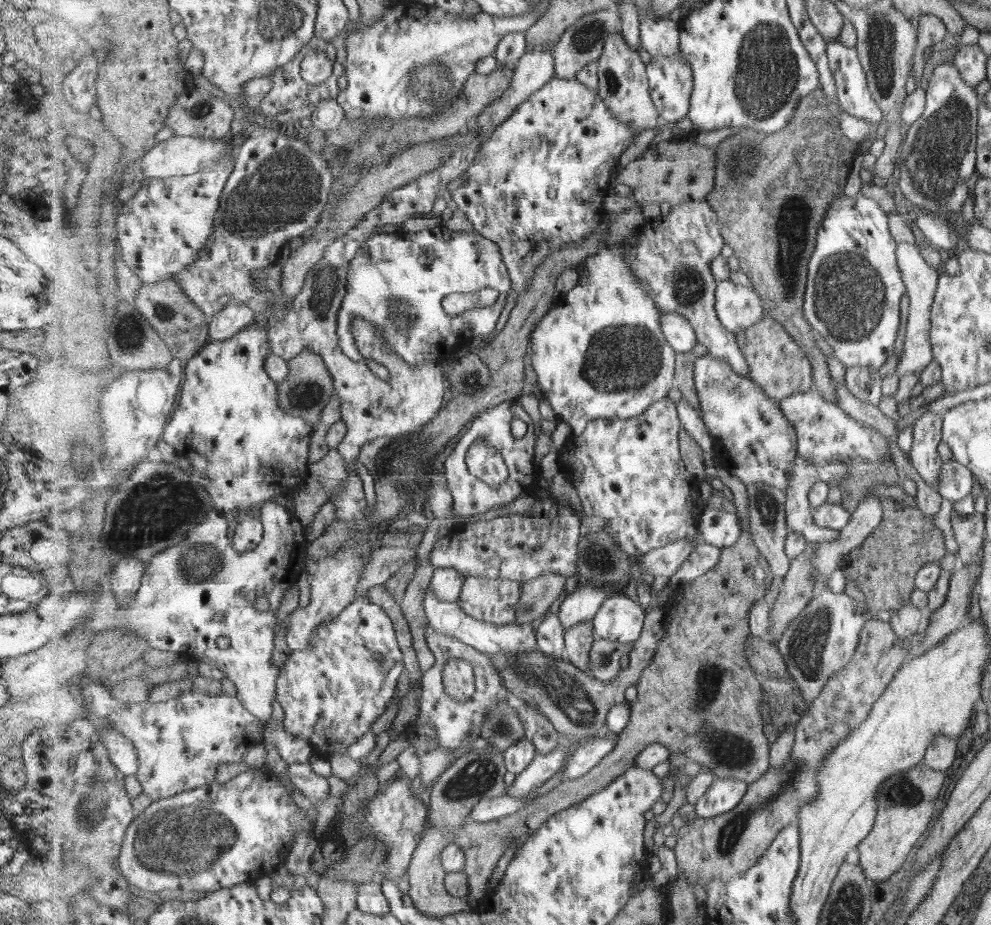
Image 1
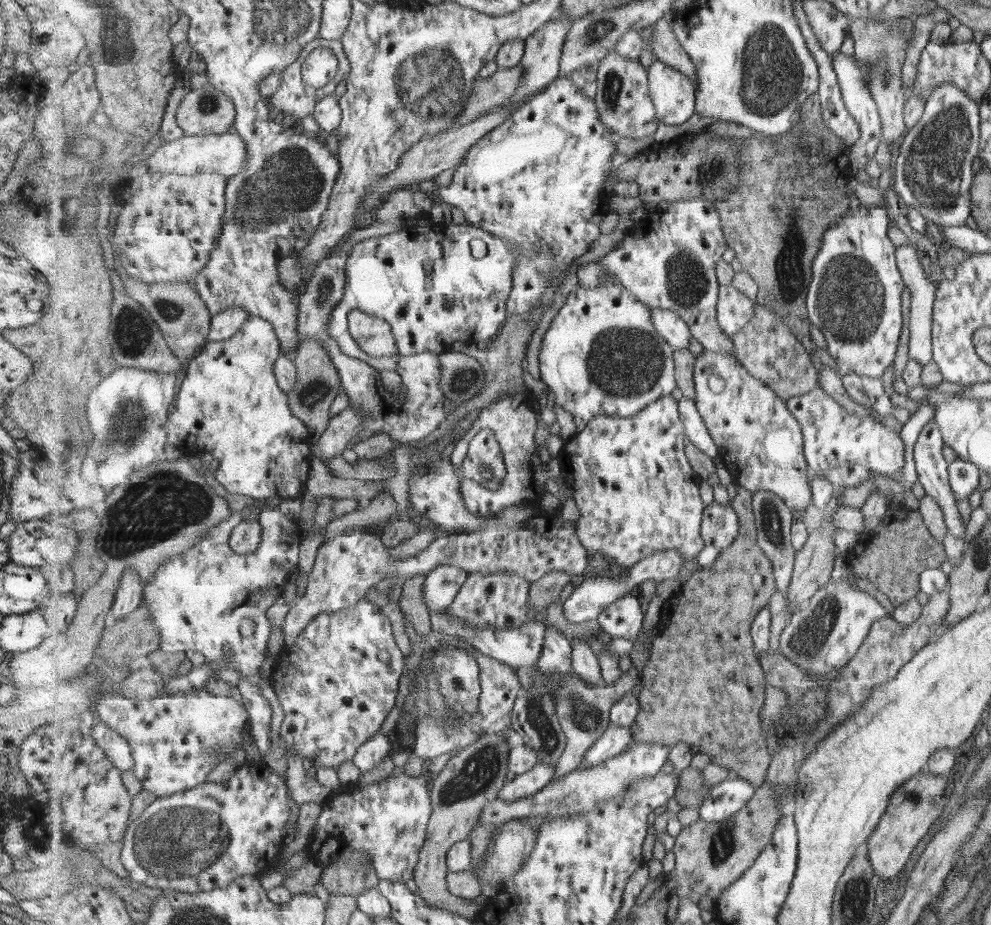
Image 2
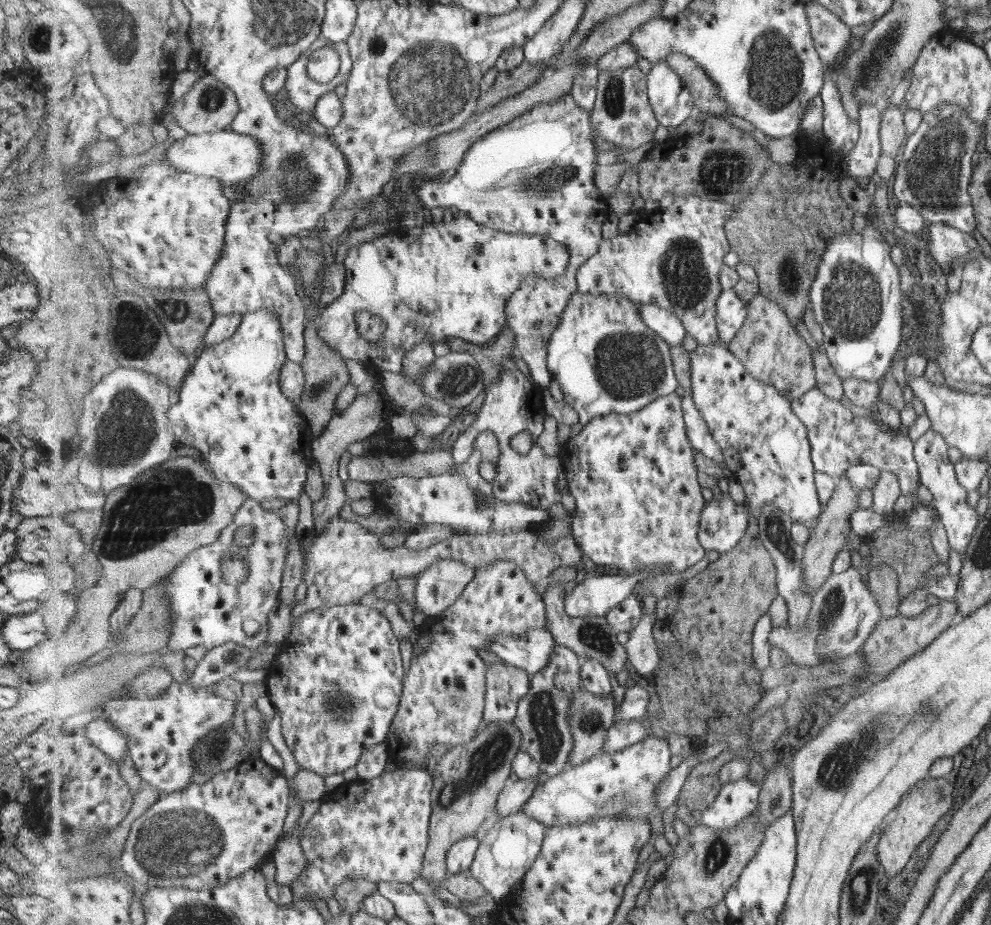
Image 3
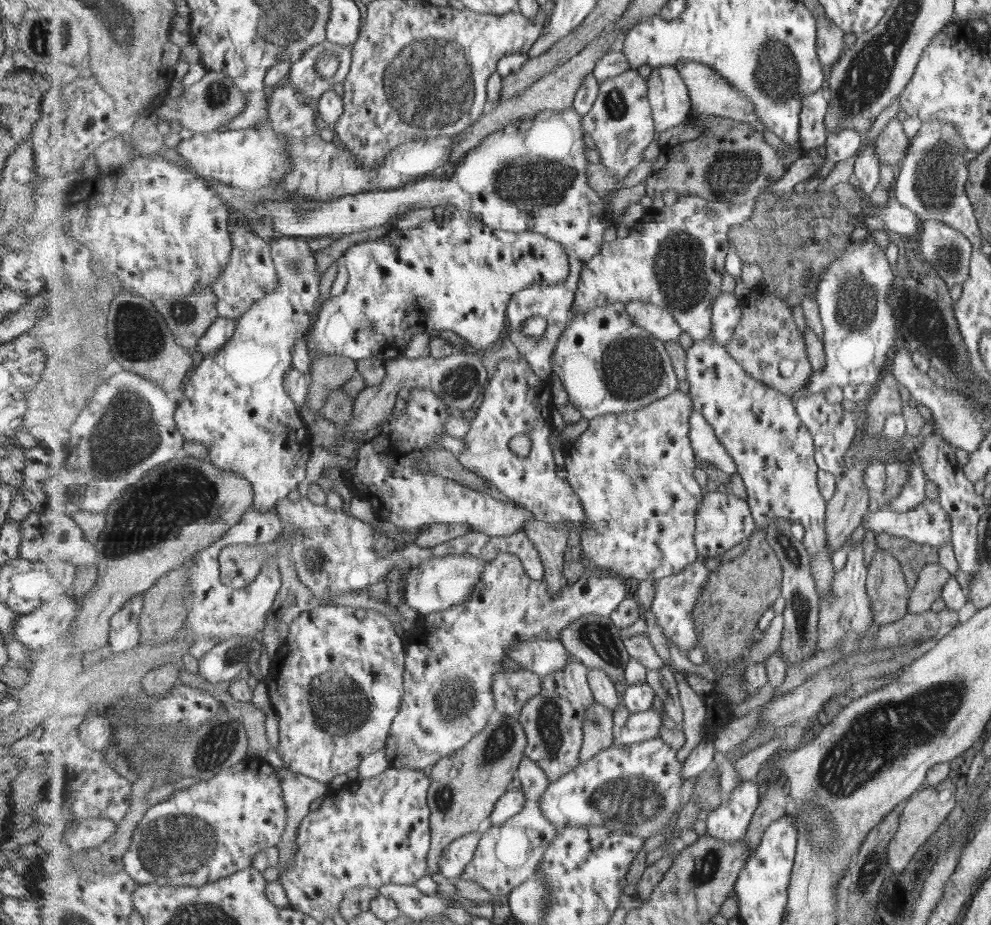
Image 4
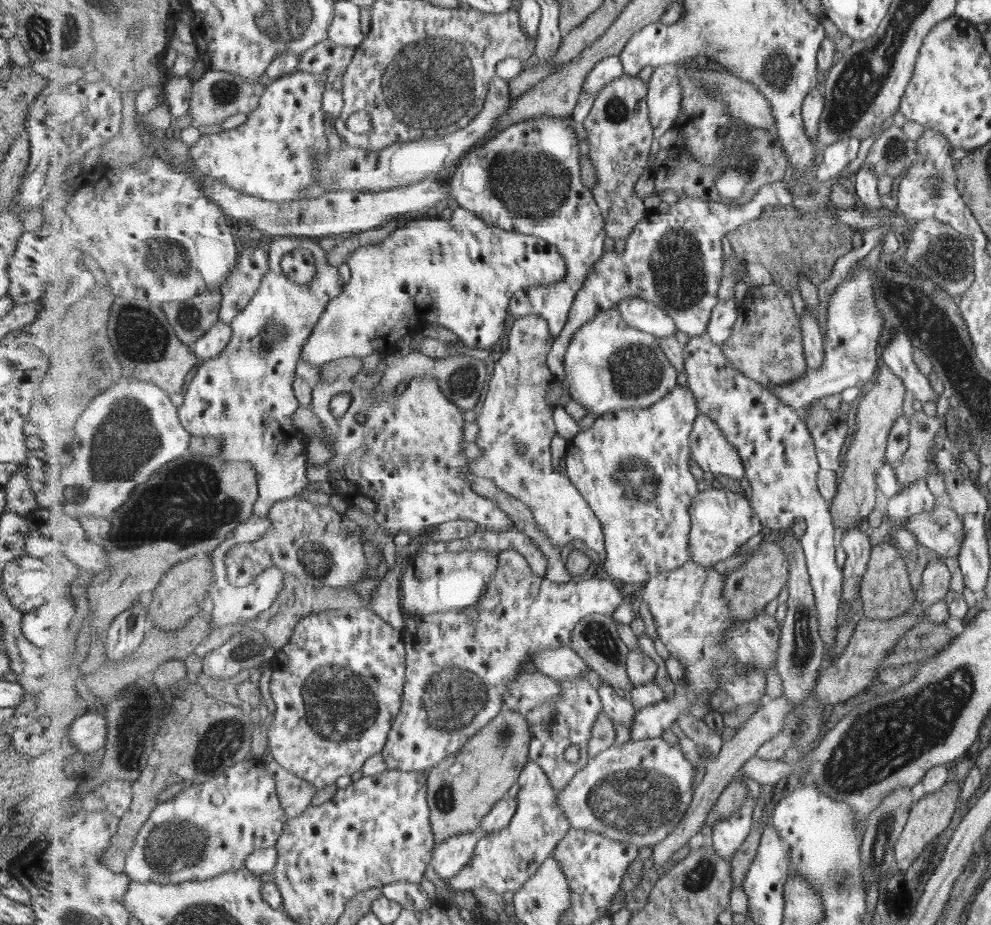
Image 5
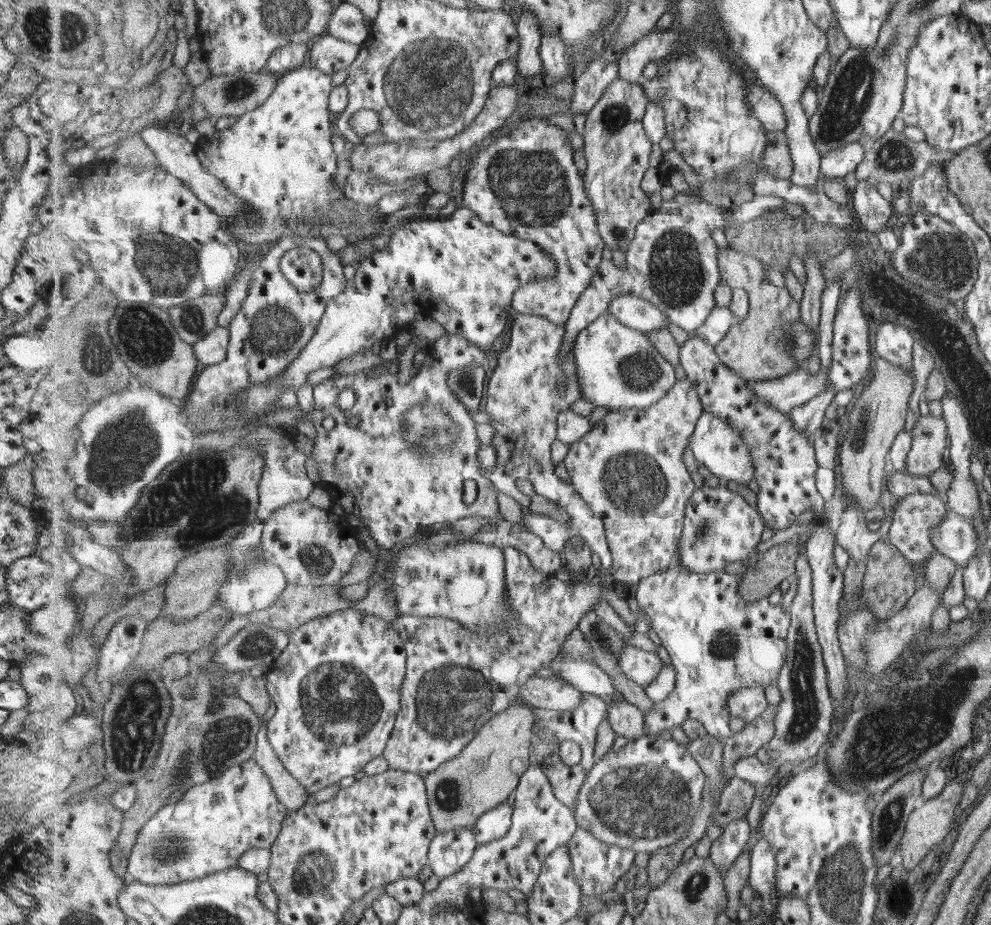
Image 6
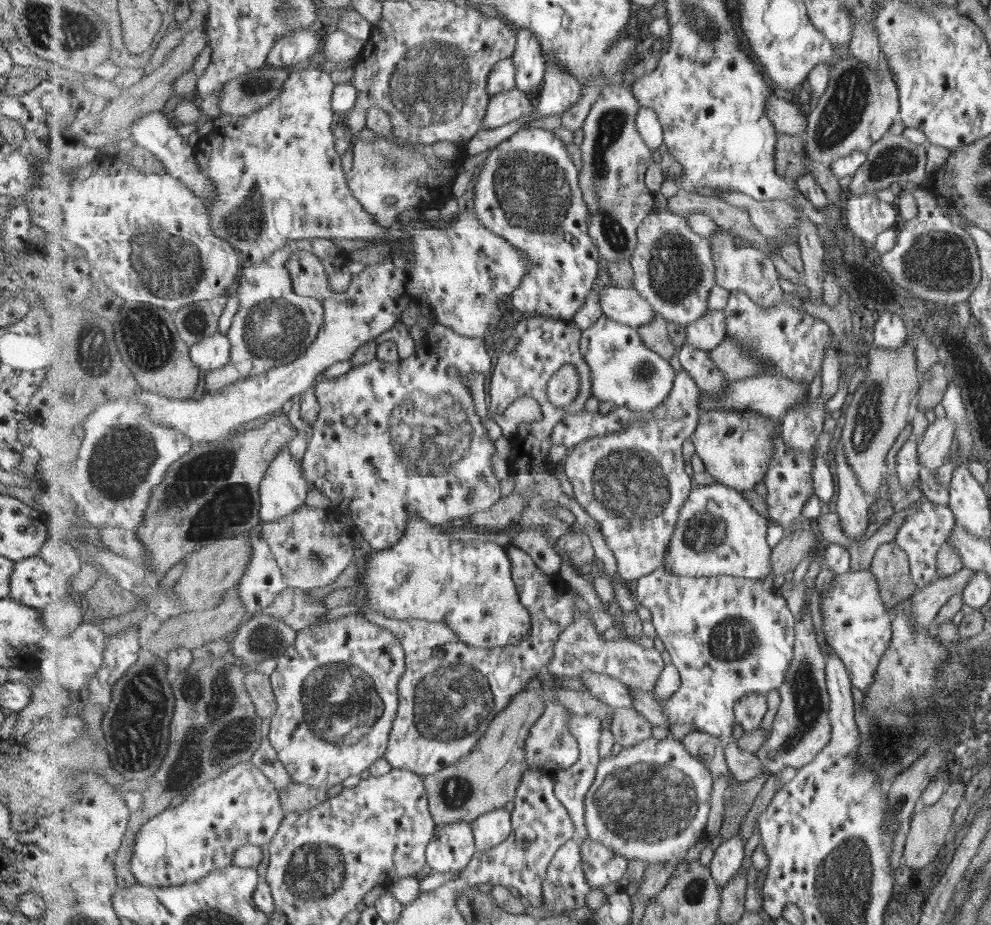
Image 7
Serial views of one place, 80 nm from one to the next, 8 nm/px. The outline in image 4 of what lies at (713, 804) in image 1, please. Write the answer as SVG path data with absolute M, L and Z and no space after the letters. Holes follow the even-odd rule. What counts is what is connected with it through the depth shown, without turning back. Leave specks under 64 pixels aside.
M759 781L738 784L721 807L707 812L708 832L724 843L737 843L746 836L755 812L759 809Z

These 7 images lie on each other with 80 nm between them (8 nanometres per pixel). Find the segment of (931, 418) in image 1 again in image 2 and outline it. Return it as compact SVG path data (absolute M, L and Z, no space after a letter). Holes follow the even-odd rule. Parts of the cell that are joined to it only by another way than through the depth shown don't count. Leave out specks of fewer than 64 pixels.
M820 386L807 394L787 400L788 407L798 418L803 429L803 446L809 467L817 470L831 470L839 466L860 463L870 469L887 474L892 478L901 478L905 460L911 460L911 454L903 454L903 442L899 438L901 423L895 422L895 430L886 428L872 417L860 417L849 412ZM931 419L928 423L923 425L921 431L919 431L915 444L913 444L912 458L914 460L917 481L923 487L925 494L928 494L940 506L946 531L954 538L964 538L966 522L961 520L959 510L955 505L955 502L957 502L956 496L949 486L947 472L948 464L945 462L944 455L941 454L943 446L944 444L938 426L934 423L934 420Z

